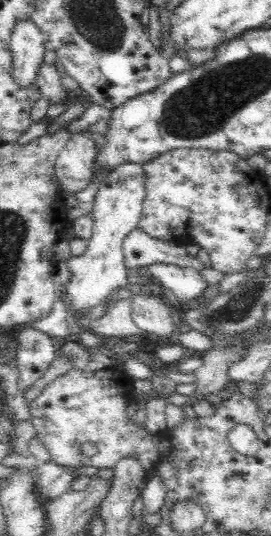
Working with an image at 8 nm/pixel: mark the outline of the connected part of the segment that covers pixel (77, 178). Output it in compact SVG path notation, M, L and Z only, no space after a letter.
M91 132L71 134L54 163L59 189L74 194L83 191L94 176L95 157L97 147Z

